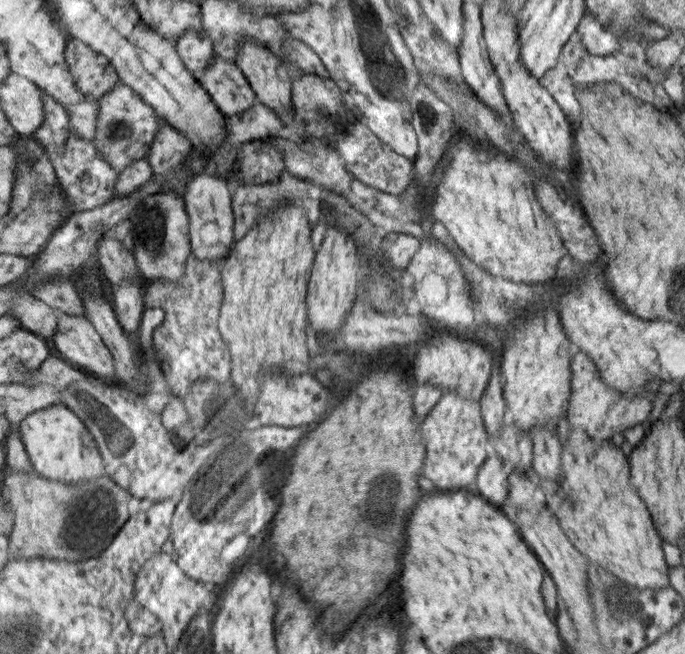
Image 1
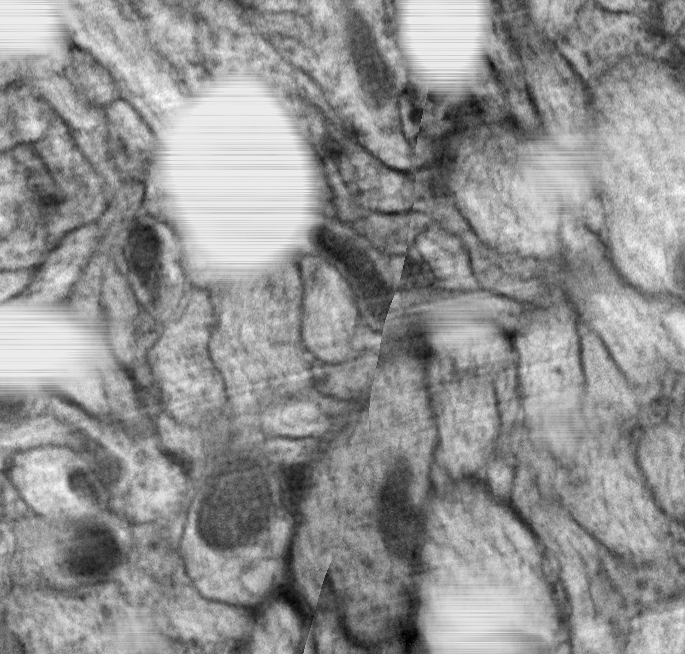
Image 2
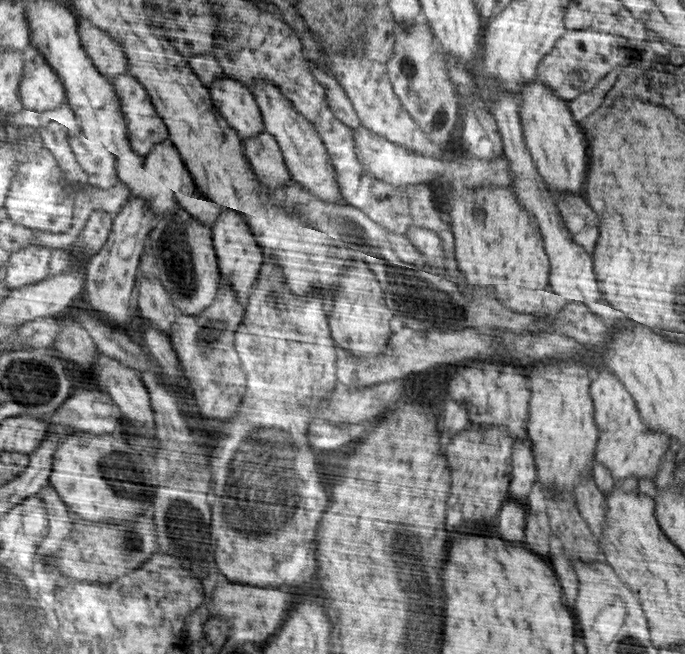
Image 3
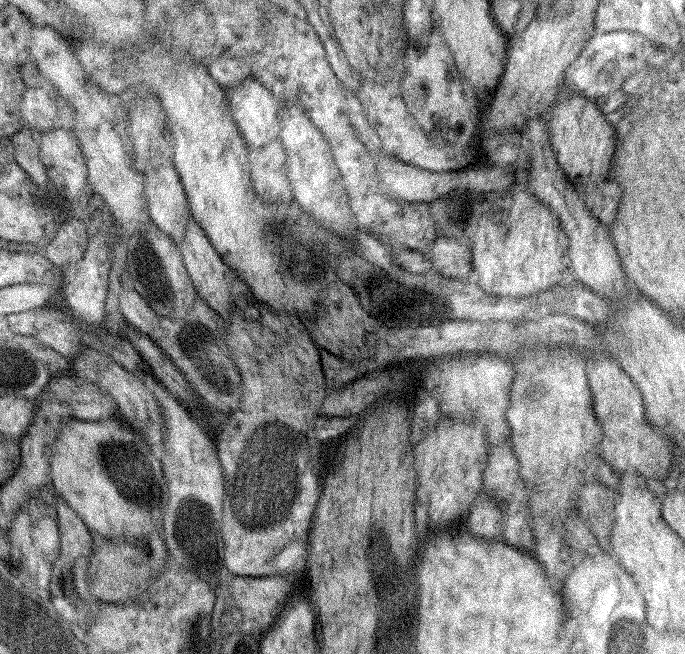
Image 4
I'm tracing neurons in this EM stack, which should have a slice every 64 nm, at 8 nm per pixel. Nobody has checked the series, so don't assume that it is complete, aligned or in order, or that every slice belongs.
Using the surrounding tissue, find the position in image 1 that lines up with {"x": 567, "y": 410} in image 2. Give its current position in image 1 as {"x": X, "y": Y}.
{"x": 557, "y": 434}

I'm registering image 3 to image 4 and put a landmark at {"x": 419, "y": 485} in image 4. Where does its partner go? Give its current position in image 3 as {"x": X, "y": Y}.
{"x": 452, "y": 495}

